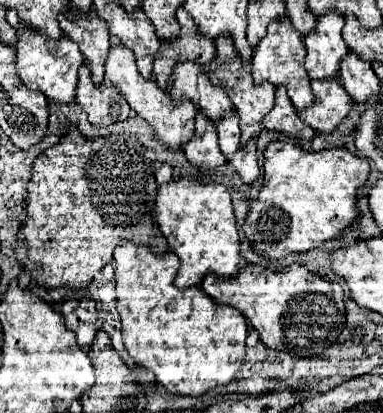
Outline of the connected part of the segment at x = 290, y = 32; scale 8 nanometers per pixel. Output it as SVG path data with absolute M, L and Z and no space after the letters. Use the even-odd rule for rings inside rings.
M283 18L281 22L273 22L267 28L265 38L257 44L253 52L253 80L255 82L273 82L275 86L283 84L287 88L287 94L297 110L309 108L313 104L313 94L309 86L309 76L305 74L303 68L303 58L305 58L305 46L303 46L303 36L291 26L289 18Z

